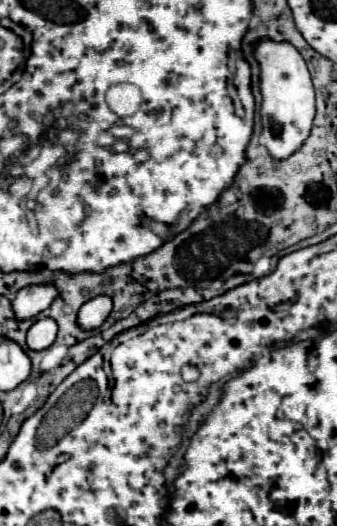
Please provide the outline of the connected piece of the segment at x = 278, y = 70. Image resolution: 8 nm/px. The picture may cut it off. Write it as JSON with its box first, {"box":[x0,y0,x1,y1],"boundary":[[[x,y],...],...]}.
{"box":[256,41,316,161],"boundary":[[[262,41],[256,45],[256,59],[260,63],[260,89],[262,89],[262,135],[260,143],[268,149],[274,161],[288,159],[310,137],[312,121],[316,115],[314,87],[302,55],[290,43]]]}

